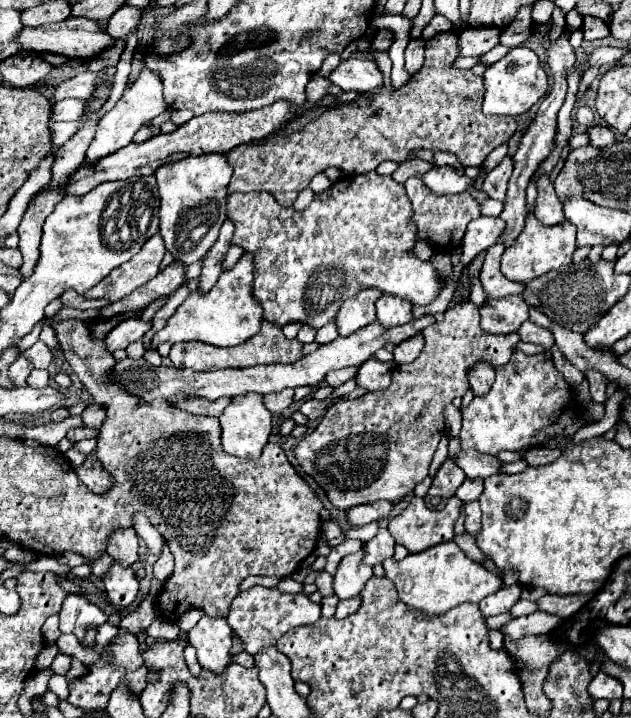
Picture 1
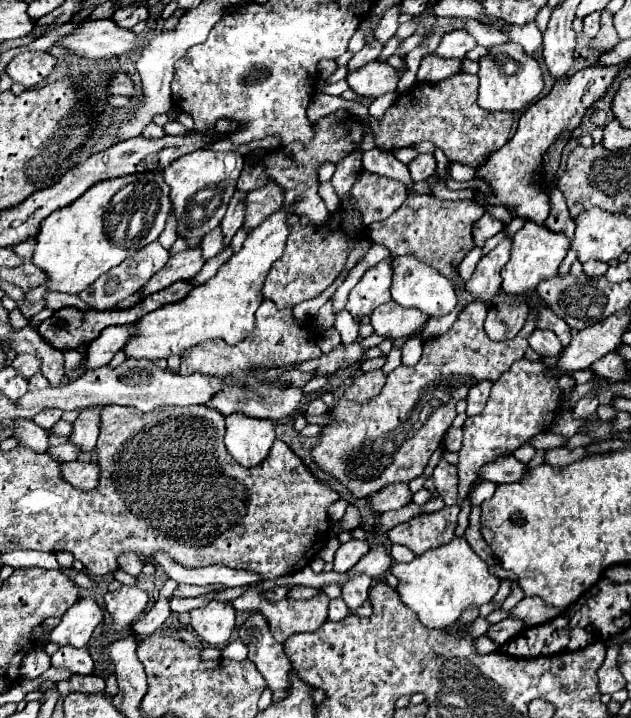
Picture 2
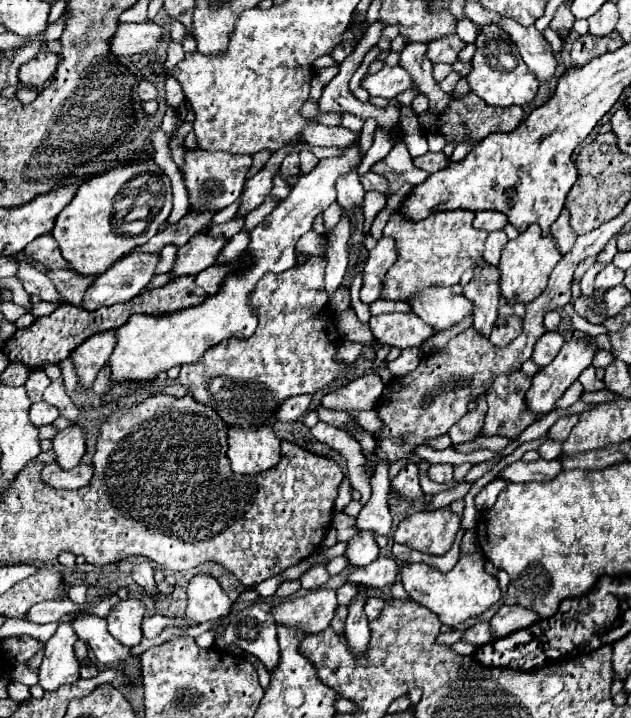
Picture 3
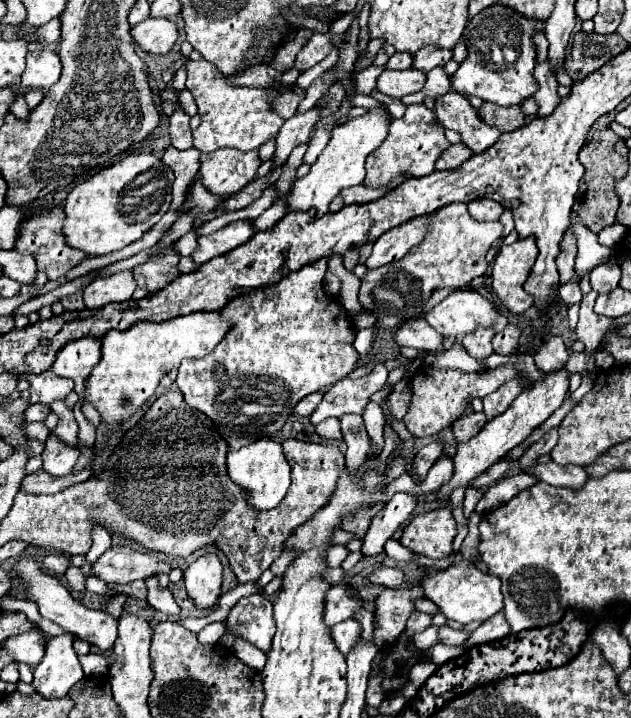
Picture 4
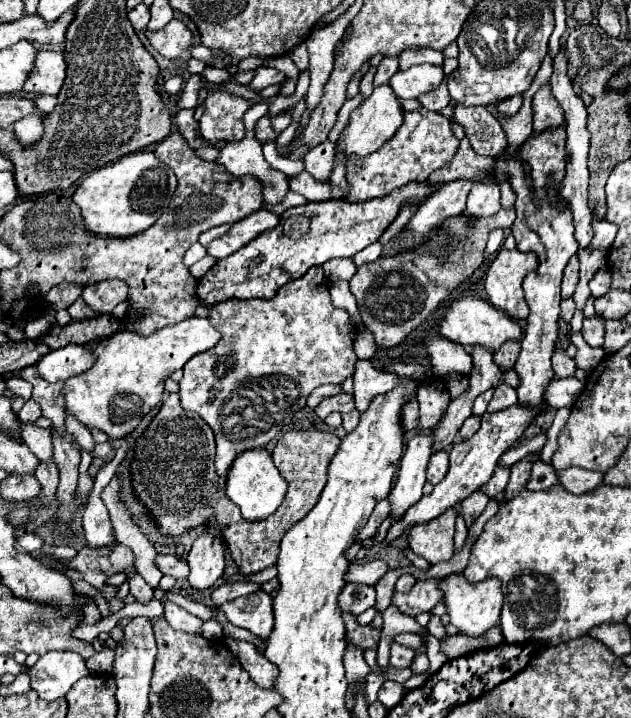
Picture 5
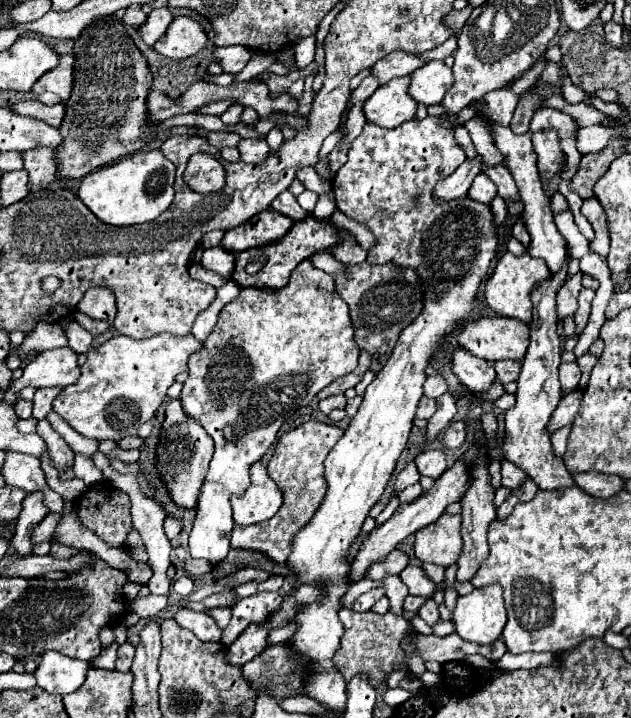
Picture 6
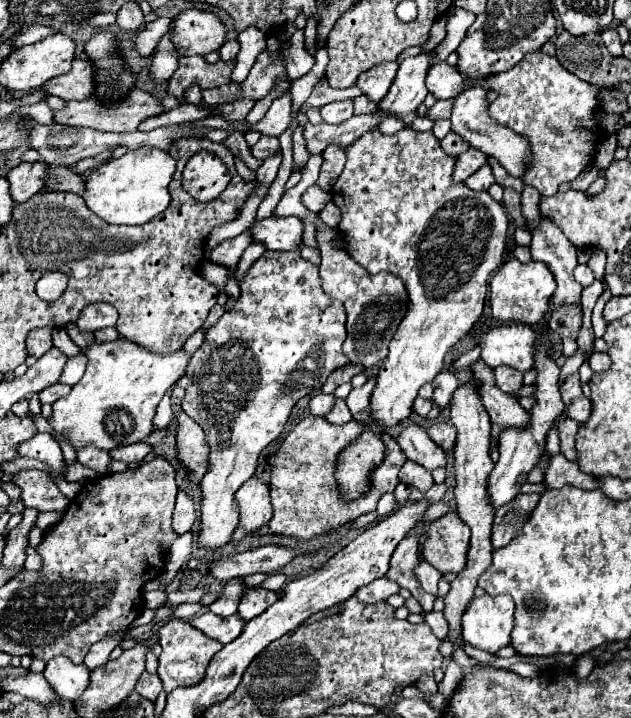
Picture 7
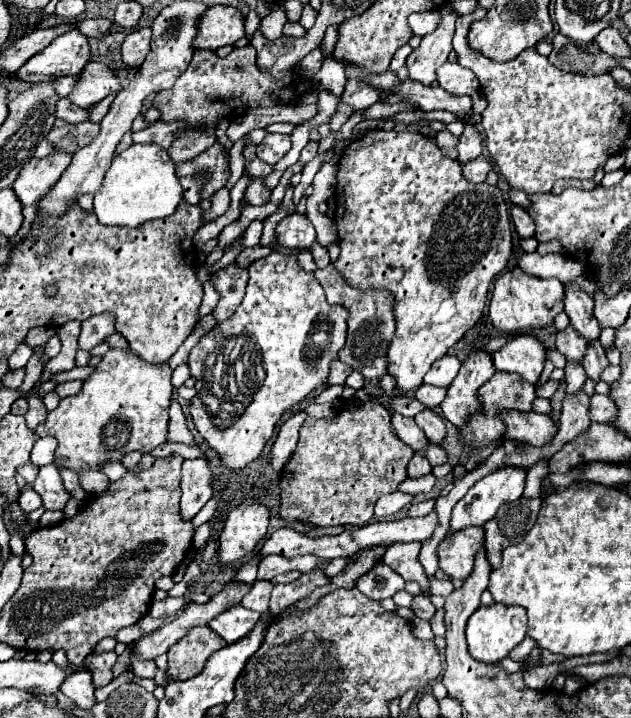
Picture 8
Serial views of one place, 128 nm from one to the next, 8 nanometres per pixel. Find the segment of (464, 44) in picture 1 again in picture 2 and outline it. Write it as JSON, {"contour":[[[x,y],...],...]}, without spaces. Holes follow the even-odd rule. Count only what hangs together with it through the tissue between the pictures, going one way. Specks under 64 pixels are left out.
{"contour":[[[460,30],[460,32],[450,32],[442,38],[436,54],[440,58],[464,58],[468,50],[476,46],[476,40],[472,34]]]}

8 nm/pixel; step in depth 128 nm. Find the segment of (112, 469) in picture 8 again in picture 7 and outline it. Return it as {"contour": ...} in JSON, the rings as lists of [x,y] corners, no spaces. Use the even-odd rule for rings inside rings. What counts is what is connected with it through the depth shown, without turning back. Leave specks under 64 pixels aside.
{"contour":[[[92,444],[80,446],[80,448],[76,450],[76,458],[78,458],[78,462],[82,462],[84,466],[96,470],[98,474],[106,474],[106,472],[108,472],[108,464],[110,464],[108,452],[100,450],[100,448],[92,446]]]}

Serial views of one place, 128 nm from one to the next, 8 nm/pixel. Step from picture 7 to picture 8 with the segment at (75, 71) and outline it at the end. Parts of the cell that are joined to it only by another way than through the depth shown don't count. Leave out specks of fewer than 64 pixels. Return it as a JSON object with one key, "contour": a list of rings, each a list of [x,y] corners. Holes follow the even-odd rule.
{"contour":[[[88,62],[80,72],[74,90],[66,98],[76,106],[88,108],[88,104],[96,104],[96,100],[118,92],[120,88],[120,78],[114,74],[114,70],[100,62]]]}

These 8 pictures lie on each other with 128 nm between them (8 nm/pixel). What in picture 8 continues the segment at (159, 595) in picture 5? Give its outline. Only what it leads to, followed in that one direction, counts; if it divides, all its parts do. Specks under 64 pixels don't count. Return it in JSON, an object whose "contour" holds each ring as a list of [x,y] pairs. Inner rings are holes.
{"contour":[[[234,606],[234,608],[228,608],[226,612],[218,614],[216,618],[212,618],[208,622],[208,626],[220,638],[224,638],[228,644],[232,644],[232,642],[238,642],[242,636],[246,636],[254,628],[258,618],[260,618],[258,612],[246,610],[242,606]]]}

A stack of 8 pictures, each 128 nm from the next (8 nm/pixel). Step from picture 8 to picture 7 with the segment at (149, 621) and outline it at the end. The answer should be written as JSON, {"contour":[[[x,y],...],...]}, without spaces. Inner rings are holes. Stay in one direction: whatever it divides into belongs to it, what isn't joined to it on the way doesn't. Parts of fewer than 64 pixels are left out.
{"contour":[[[180,604],[180,606],[176,608],[176,612],[174,612],[173,615],[165,622],[172,618],[188,620],[188,618],[196,616],[196,614],[198,614],[198,610],[200,610],[200,604]]]}

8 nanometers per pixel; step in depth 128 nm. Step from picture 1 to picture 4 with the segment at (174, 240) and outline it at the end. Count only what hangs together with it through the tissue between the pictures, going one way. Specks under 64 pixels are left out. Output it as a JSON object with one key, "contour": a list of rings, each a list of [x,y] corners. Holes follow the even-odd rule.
{"contour":[[[216,150],[200,154],[198,178],[204,188],[218,198],[238,194],[254,176],[260,166],[258,152],[240,150]]]}

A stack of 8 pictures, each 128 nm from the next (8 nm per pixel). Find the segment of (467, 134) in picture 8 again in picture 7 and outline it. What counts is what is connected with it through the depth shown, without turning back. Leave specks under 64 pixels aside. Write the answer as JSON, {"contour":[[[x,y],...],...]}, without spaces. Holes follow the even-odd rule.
{"contour":[[[468,148],[468,152],[464,152],[464,154],[458,156],[456,168],[454,168],[454,174],[452,174],[452,180],[454,182],[464,182],[470,174],[474,174],[480,166],[484,166],[486,160],[488,160],[486,154],[482,154],[476,148]]]}

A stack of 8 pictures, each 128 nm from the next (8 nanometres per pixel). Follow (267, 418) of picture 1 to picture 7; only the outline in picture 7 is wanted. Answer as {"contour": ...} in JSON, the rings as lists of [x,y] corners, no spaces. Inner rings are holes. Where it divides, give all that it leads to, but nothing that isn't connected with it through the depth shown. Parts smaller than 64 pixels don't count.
{"contour":[[[252,476],[252,480],[242,484],[242,488],[236,492],[236,502],[240,506],[240,524],[236,526],[232,536],[234,542],[268,524],[268,520],[272,518],[270,488],[260,478]]]}

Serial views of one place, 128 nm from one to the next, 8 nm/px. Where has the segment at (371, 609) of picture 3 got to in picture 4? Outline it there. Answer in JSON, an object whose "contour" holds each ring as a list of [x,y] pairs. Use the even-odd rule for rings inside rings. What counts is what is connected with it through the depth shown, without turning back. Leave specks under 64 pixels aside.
{"contour":[[[420,586],[398,588],[398,590],[382,590],[374,600],[374,642],[378,648],[384,648],[386,642],[396,640],[406,628],[406,620],[414,610],[412,602],[416,598],[424,598]]]}

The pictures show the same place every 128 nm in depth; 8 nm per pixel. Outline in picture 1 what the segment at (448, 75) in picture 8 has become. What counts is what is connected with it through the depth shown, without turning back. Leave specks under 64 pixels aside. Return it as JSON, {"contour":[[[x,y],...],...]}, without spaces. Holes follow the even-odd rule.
{"contour":[[[348,58],[342,60],[328,80],[334,86],[340,86],[342,90],[350,92],[370,92],[372,88],[382,86],[382,72],[378,70],[374,60],[364,60],[364,58]]]}

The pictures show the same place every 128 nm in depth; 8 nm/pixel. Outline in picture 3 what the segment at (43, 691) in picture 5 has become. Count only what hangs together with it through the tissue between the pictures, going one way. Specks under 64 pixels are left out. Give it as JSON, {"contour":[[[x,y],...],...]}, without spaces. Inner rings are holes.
{"contour":[[[62,620],[56,634],[46,642],[46,654],[40,664],[40,686],[46,692],[54,692],[64,684],[72,684],[80,678],[80,666],[74,656],[74,642],[78,634],[72,624]]]}

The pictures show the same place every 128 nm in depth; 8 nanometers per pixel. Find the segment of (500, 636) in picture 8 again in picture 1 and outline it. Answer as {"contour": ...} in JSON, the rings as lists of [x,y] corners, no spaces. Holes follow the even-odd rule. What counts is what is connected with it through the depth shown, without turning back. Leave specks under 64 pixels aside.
{"contour":[[[454,540],[436,544],[428,550],[408,554],[404,560],[396,562],[394,558],[384,560],[384,572],[386,576],[396,584],[398,596],[404,604],[410,608],[418,608],[422,612],[432,614],[444,614],[450,608],[462,604],[462,602],[480,602],[488,594],[494,594],[502,586],[502,578],[490,570],[486,570],[482,564],[472,562]]]}

